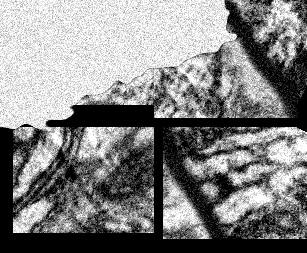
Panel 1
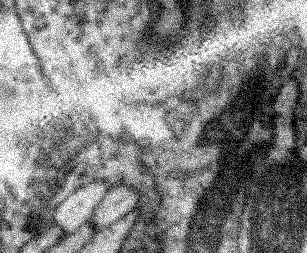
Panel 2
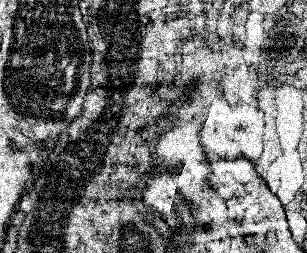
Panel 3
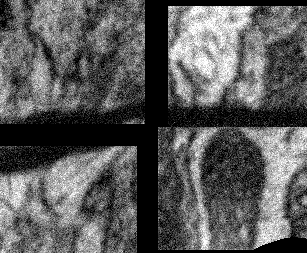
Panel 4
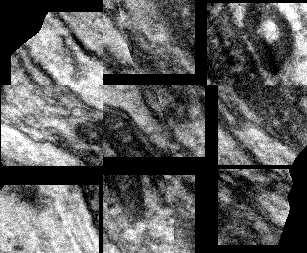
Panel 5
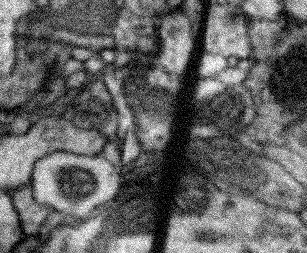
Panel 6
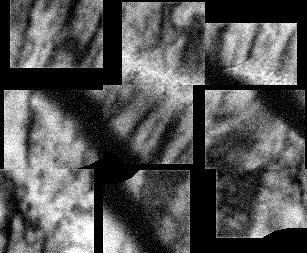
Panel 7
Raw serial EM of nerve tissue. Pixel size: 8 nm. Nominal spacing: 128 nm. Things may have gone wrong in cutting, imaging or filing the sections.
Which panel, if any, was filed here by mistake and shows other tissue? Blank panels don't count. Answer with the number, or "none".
6

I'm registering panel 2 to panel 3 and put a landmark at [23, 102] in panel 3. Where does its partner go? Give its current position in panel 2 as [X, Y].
[288, 181]

